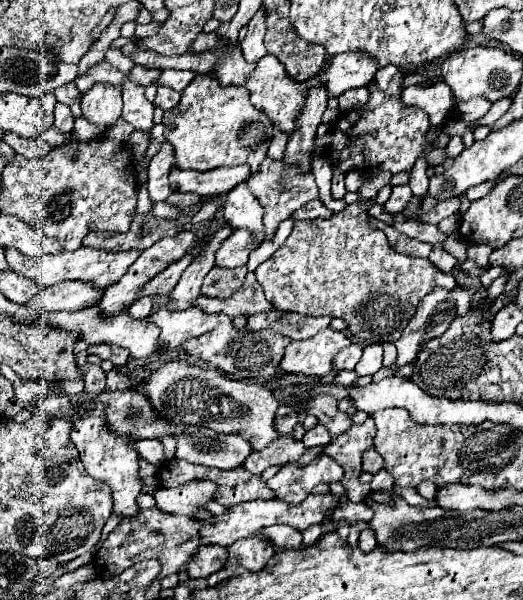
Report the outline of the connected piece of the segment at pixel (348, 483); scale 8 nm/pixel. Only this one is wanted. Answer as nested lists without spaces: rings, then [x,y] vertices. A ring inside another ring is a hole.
[[[369,416],[363,424],[353,424],[351,430],[339,434],[339,438],[331,438],[331,442],[325,446],[325,454],[343,466],[345,474],[341,478],[341,484],[347,492],[347,498],[353,502],[363,502],[367,494],[367,484],[361,484],[357,478],[361,474],[363,452],[373,448],[373,438],[375,420]]]

